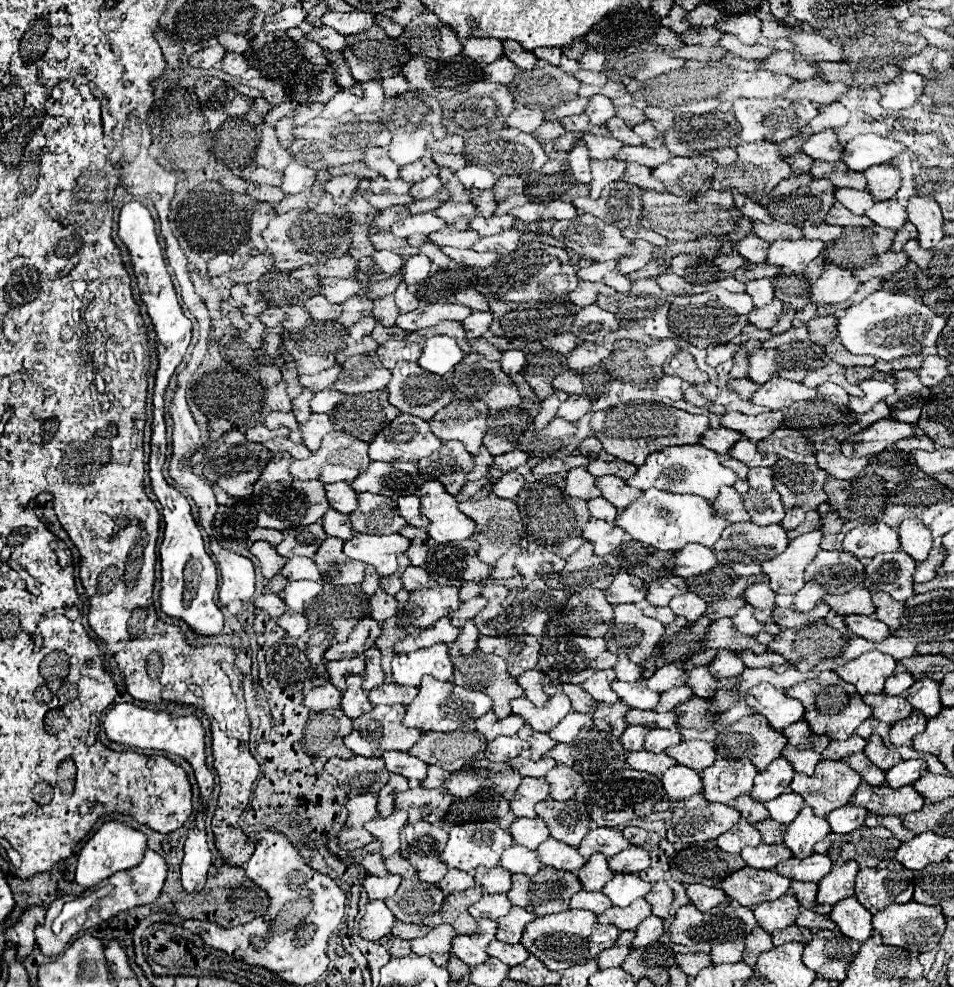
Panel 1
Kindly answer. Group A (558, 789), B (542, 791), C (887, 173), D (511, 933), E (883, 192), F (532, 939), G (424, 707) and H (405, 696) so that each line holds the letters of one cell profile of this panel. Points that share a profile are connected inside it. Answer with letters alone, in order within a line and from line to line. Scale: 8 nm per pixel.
A
B
C E
D
F
G
H

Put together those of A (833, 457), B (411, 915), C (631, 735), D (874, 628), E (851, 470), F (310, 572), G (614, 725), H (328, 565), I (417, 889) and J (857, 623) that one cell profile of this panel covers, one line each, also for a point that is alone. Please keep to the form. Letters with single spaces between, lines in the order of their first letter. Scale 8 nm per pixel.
A E
B I
C
D J
F
G
H

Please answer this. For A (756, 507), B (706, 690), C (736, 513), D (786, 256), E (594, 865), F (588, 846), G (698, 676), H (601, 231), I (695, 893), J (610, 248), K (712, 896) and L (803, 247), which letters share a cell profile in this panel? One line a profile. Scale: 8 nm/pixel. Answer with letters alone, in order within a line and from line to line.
A
B G
C
D L
E
F
H J
I K

